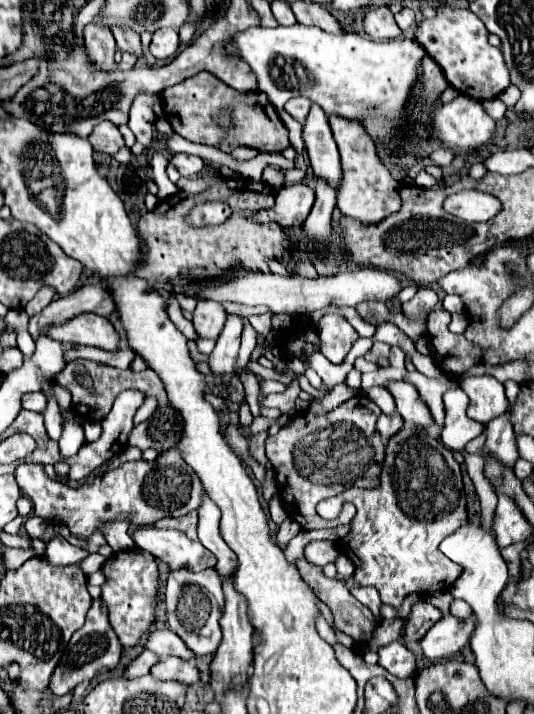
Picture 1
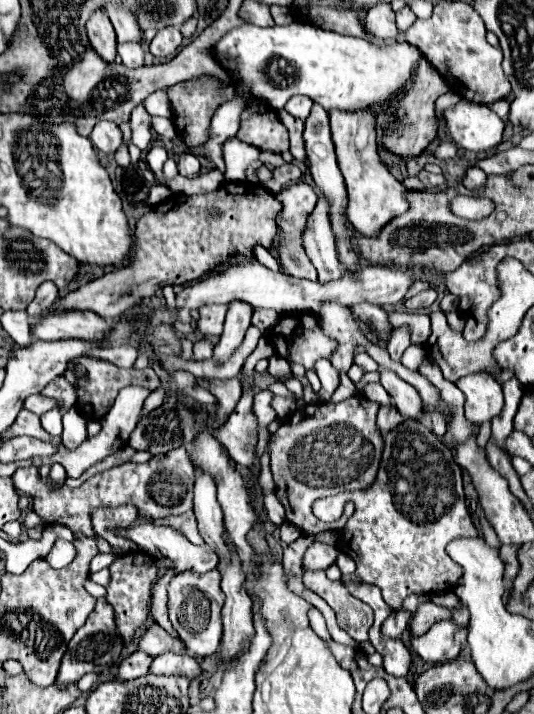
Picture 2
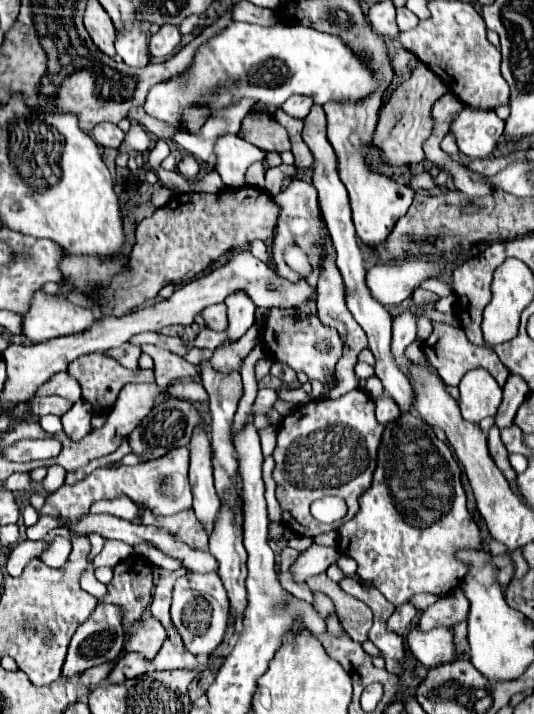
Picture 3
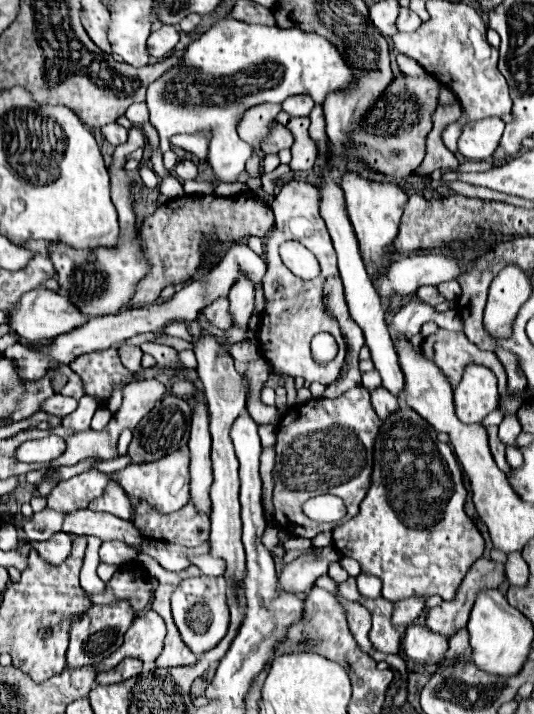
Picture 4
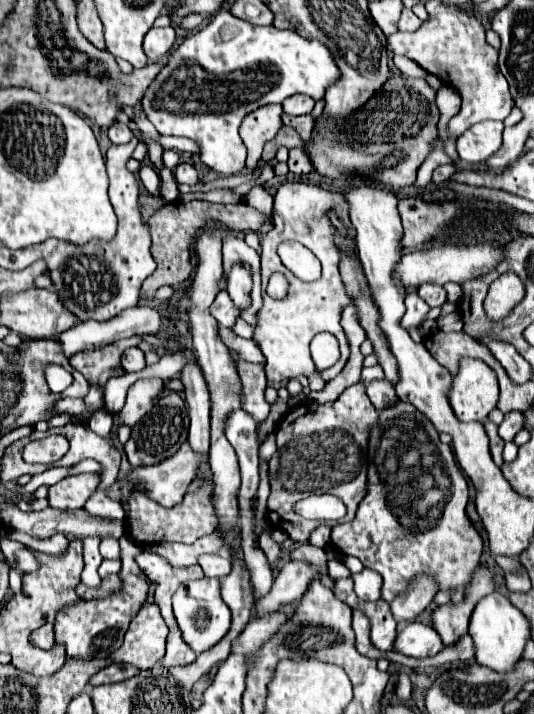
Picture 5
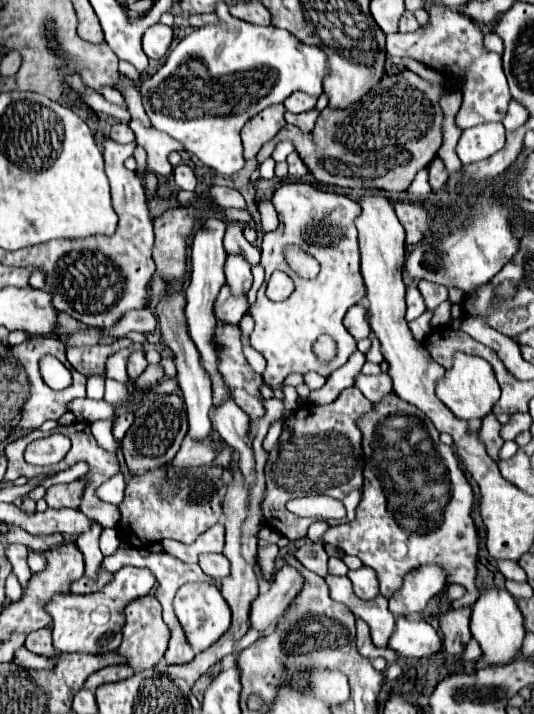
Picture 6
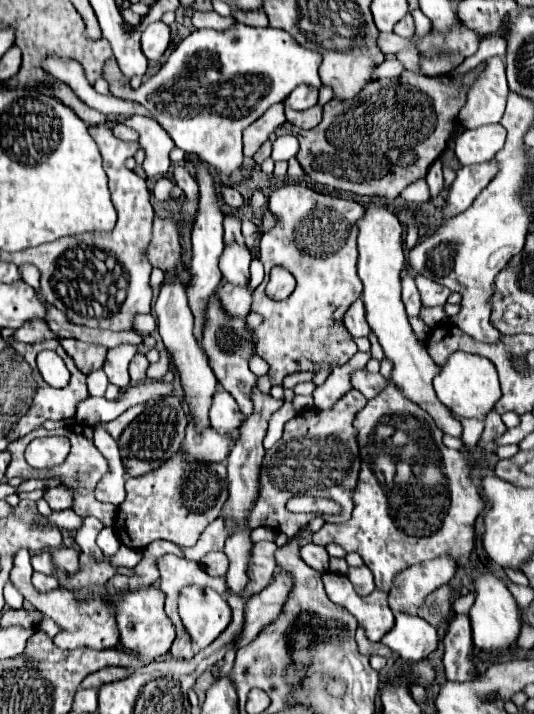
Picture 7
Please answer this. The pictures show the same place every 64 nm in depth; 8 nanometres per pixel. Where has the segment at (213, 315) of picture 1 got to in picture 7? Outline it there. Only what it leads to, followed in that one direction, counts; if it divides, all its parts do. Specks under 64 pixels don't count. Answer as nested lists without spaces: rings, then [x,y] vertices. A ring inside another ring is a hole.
[[[222,284],[218,290],[220,304],[224,312],[232,318],[246,318],[252,304],[252,290],[250,286],[234,286],[234,284]]]

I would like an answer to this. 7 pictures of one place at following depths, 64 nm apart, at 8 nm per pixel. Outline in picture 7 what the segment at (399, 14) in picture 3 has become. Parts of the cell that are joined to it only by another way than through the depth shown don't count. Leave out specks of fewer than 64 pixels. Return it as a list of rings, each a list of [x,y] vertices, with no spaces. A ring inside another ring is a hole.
[[[406,14],[406,16],[394,26],[394,32],[396,32],[398,36],[404,36],[404,38],[412,36],[414,30],[416,30],[416,26],[414,26],[414,18],[412,18],[410,14]]]

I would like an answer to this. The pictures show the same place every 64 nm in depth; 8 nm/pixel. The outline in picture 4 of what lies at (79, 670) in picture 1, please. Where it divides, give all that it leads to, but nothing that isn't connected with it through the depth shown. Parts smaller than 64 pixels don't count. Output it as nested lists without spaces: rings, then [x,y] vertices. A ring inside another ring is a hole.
[[[112,602],[112,604],[94,604],[82,618],[78,618],[72,624],[70,630],[70,648],[68,648],[68,660],[66,668],[82,668],[82,666],[92,666],[102,662],[104,658],[112,656],[124,640],[126,630],[130,628],[134,620],[134,612],[128,602]]]

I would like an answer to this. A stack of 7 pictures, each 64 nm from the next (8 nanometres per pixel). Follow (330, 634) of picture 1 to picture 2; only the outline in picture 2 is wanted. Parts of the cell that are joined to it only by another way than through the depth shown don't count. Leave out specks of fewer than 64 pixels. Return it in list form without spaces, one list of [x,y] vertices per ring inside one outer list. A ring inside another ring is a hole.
[[[312,608],[312,610],[310,610],[308,618],[310,618],[310,626],[312,626],[312,630],[314,630],[322,640],[330,640],[330,632],[328,632],[328,628],[326,628],[324,616],[322,616],[316,608]]]

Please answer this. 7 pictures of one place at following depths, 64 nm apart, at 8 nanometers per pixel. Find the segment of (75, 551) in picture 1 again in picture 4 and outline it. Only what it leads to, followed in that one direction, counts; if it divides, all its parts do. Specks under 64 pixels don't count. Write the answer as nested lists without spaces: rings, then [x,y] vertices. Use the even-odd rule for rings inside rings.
[[[56,534],[52,536],[48,542],[38,542],[40,546],[40,556],[52,564],[52,566],[58,566],[62,564],[68,554],[70,554],[70,544],[72,544],[72,538],[68,534]]]

